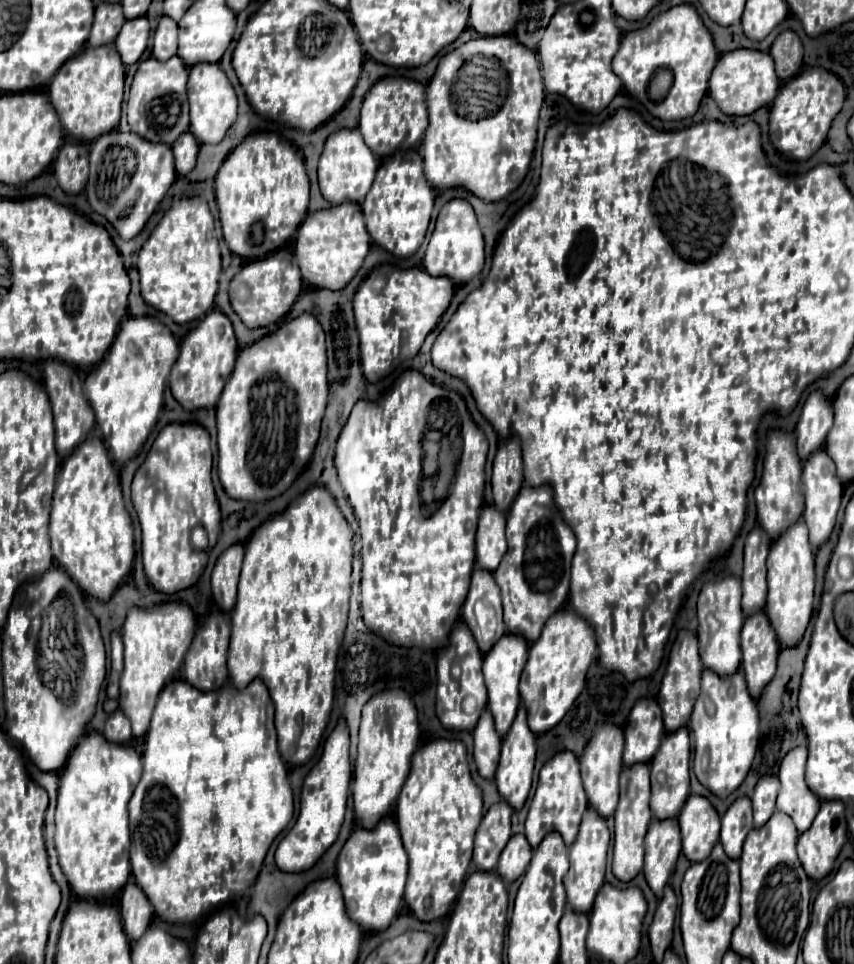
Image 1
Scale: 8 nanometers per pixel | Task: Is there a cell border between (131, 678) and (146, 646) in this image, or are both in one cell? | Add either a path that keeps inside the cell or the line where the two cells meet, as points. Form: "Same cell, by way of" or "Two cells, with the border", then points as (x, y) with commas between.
Same cell, by way of (129, 676)

